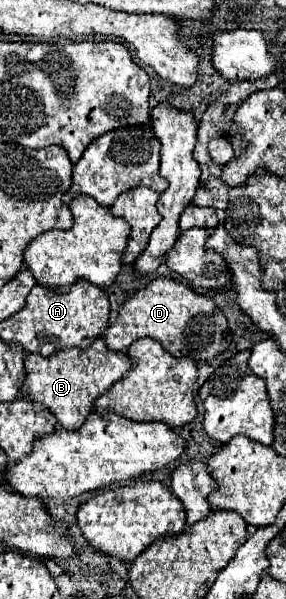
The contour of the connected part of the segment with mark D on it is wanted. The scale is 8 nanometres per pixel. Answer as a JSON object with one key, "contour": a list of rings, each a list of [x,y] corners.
{"contour":[[[169,277],[153,279],[145,289],[131,295],[119,309],[117,319],[105,331],[105,343],[111,351],[127,351],[141,337],[157,339],[171,355],[209,361],[223,353],[231,343],[231,333],[221,309],[205,295],[195,293],[185,283]]]}

